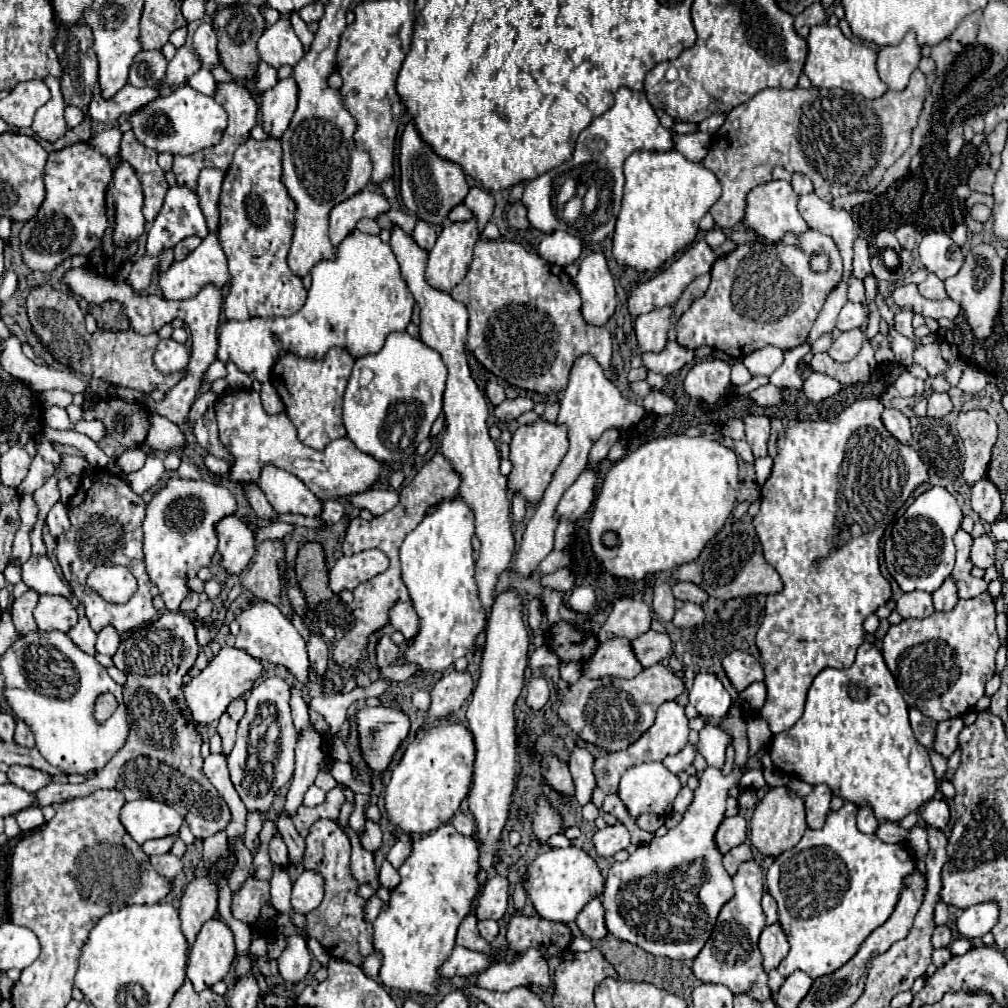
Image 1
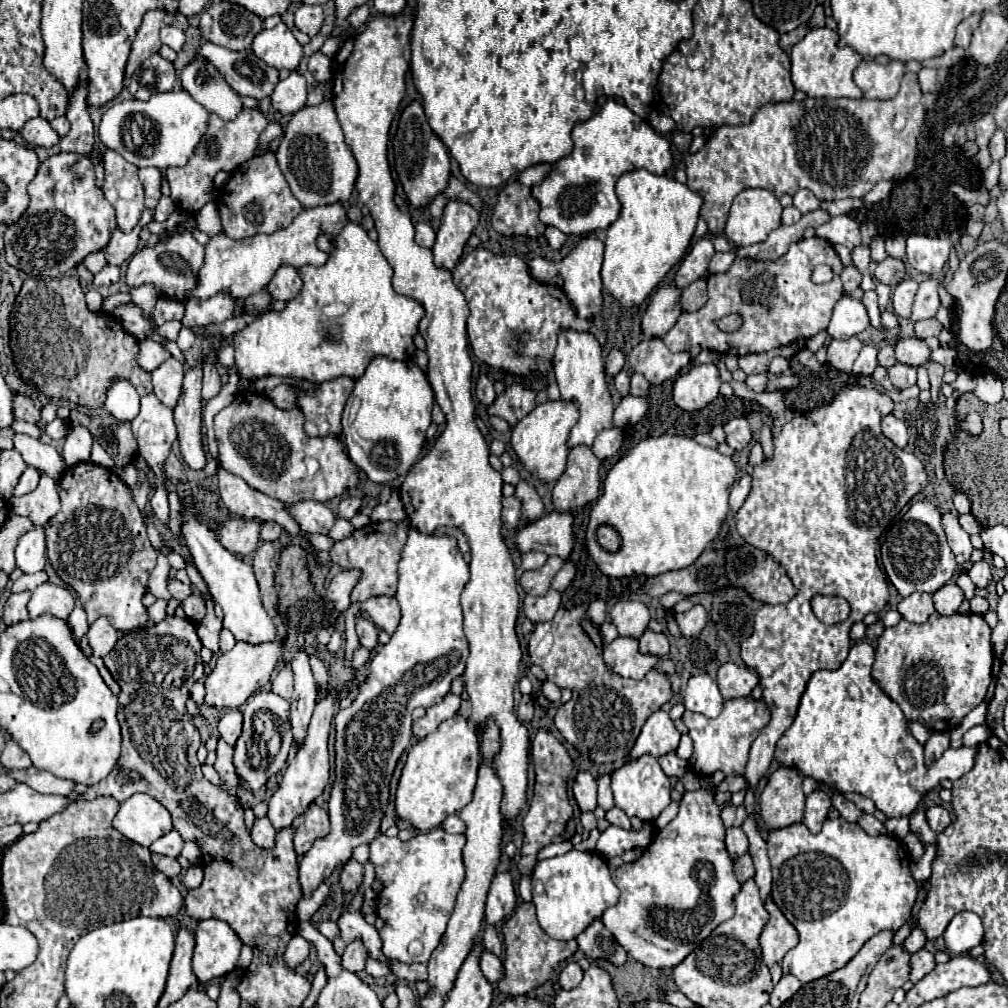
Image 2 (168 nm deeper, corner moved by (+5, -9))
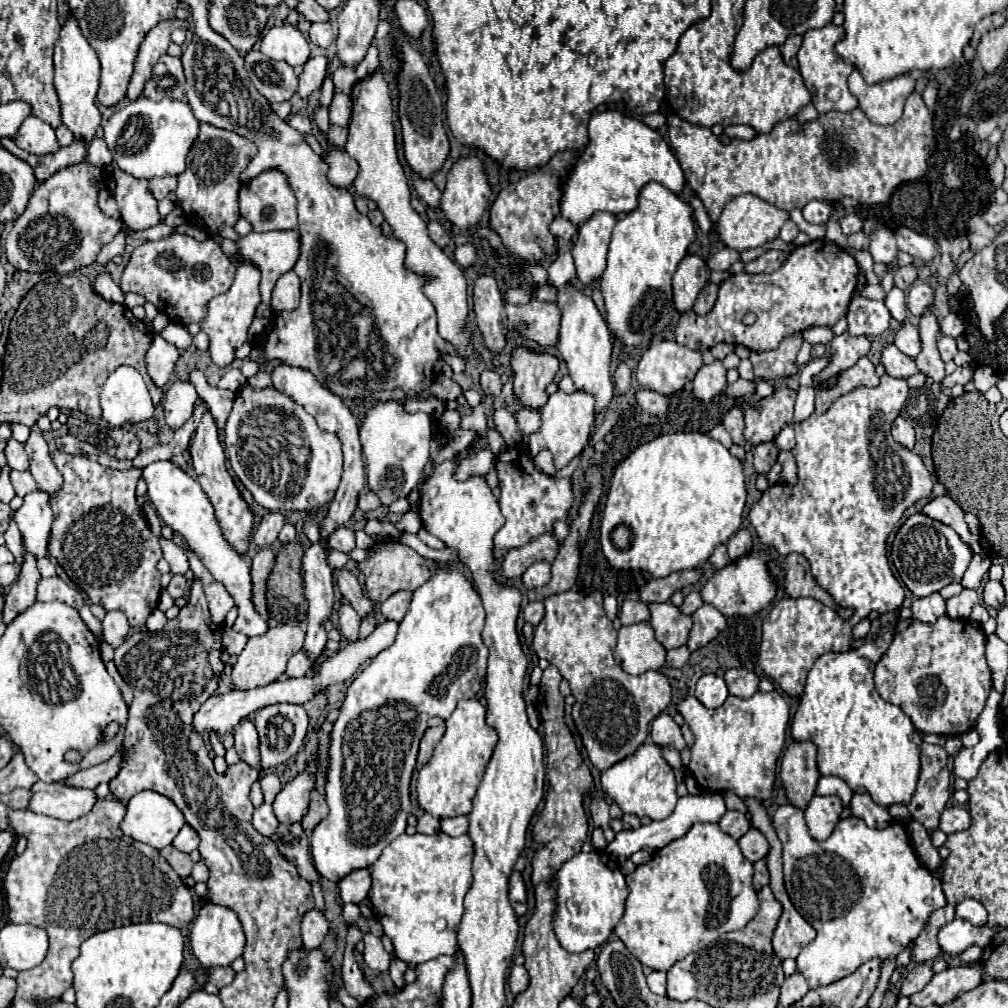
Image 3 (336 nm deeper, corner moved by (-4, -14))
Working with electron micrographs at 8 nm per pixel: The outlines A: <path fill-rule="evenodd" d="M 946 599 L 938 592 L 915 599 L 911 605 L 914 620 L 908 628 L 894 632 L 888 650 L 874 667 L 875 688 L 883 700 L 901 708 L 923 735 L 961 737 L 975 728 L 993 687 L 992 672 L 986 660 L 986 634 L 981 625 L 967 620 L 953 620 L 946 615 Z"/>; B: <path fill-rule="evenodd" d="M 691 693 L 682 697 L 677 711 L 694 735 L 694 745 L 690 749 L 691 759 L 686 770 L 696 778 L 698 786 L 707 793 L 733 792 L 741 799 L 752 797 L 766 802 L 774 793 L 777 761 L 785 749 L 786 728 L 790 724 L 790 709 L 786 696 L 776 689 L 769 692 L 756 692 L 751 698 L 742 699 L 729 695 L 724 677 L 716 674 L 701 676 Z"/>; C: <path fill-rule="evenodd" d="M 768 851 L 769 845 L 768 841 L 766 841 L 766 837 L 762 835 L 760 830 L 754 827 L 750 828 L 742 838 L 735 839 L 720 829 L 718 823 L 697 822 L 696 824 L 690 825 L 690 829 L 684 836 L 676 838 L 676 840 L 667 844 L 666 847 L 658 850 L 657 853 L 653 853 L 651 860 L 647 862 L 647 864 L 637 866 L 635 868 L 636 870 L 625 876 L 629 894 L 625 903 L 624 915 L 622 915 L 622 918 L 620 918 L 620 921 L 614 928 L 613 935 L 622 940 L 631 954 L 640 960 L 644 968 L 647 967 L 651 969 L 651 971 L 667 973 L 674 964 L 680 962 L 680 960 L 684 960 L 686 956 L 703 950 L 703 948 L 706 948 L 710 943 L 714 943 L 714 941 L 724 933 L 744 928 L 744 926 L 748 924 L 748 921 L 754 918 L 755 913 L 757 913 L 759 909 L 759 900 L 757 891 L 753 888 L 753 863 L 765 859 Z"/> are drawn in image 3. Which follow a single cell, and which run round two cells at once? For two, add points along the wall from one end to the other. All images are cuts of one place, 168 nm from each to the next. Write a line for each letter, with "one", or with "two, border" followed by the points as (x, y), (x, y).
A: two, border (945, 614), (940, 615), (932, 623), (914, 619)
B: two, border (691, 692), (702, 704), (712, 709), (719, 707), (729, 695)
C: two, border (737, 839), (739, 850), (752, 863)

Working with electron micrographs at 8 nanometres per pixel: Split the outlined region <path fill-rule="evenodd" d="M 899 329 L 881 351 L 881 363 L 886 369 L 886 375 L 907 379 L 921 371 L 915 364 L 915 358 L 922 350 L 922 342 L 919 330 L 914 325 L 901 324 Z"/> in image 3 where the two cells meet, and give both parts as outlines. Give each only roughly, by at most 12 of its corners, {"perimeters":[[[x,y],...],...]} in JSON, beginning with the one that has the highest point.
{"perimeters":[[[901,324],[891,342],[915,360],[922,350],[917,327]],[[891,341],[881,352],[888,376],[907,379],[921,371]]]}

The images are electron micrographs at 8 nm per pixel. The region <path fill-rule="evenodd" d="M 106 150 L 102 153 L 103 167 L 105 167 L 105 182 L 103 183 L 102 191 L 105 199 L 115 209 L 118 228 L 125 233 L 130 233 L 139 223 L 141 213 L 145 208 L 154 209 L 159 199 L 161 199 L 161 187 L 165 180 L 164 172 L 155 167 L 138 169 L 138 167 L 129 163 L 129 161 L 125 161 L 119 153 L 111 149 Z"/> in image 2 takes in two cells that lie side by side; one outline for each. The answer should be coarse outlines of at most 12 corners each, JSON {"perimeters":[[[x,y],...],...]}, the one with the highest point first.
{"perimeters":[[[102,153],[102,191],[130,233],[146,208],[138,167]],[[138,169],[144,204],[154,209],[161,199],[164,172]]]}

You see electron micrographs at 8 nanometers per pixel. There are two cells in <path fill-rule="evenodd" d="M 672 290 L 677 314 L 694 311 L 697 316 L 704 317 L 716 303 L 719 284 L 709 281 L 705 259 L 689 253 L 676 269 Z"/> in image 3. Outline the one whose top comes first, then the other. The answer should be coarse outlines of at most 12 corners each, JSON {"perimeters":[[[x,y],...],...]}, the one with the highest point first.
{"perimeters":[[[690,253],[672,280],[677,314],[693,311],[709,282],[705,259]],[[709,281],[702,288],[693,306],[697,316],[712,311],[719,284]]]}

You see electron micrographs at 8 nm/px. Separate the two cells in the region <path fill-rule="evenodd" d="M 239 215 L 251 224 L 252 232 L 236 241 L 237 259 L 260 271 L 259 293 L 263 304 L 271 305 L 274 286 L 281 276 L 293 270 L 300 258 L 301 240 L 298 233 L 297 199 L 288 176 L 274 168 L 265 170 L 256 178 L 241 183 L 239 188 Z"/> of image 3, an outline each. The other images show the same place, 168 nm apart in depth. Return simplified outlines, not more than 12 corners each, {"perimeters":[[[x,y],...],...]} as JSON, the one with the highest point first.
{"perimeters":[[[274,168],[241,183],[239,215],[253,232],[298,229],[288,176]],[[298,229],[252,231],[236,244],[238,261],[260,271],[261,302],[300,258]]]}

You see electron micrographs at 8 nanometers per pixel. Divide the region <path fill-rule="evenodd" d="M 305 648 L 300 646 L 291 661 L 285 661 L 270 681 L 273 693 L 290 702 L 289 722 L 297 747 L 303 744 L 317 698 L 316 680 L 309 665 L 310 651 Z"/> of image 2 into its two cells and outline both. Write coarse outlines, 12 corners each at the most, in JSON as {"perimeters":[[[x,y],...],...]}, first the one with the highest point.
{"perimeters":[[[310,651],[290,661],[294,690],[289,722],[303,744],[317,698]],[[289,661],[270,683],[273,693],[291,702],[294,674]]]}

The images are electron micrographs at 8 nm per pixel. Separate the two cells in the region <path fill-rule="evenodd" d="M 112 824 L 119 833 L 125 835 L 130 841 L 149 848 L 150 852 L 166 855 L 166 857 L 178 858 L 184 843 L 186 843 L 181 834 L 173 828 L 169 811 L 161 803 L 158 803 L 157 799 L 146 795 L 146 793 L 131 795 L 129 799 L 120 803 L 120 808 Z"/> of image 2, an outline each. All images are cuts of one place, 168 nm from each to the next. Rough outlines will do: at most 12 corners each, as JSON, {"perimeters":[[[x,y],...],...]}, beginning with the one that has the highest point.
{"perimeters":[[[146,793],[120,803],[112,824],[145,848],[174,829]],[[175,829],[159,837],[150,852],[178,858],[185,840]]]}

